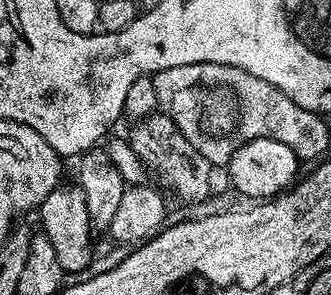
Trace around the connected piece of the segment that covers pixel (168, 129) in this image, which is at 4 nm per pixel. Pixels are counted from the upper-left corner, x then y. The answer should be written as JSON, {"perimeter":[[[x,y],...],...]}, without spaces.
{"perimeter":[[[153,114],[137,121],[133,127],[128,134],[130,146],[138,152],[139,158],[144,161],[151,173],[158,172],[163,189],[171,188],[182,200],[202,200],[209,194],[212,166],[204,158],[204,154],[200,154],[196,146],[192,146],[188,138],[184,138],[172,117]]]}

